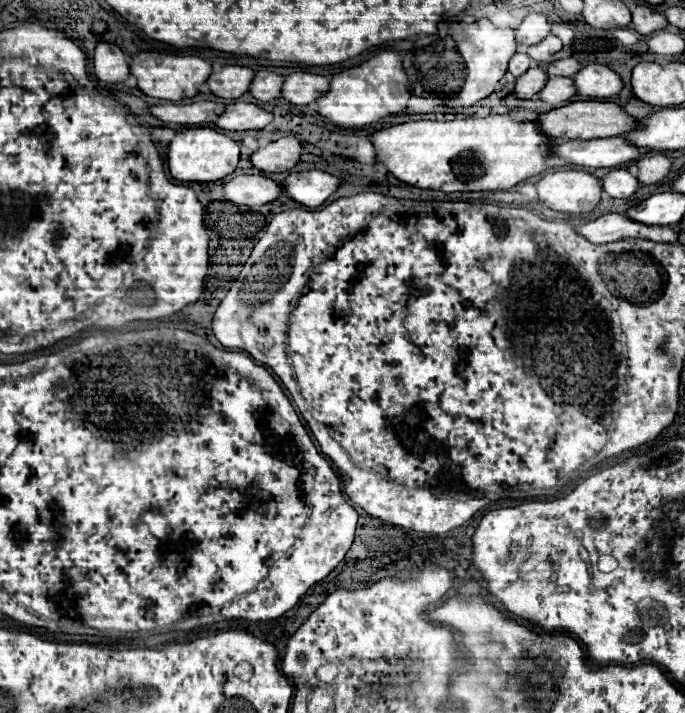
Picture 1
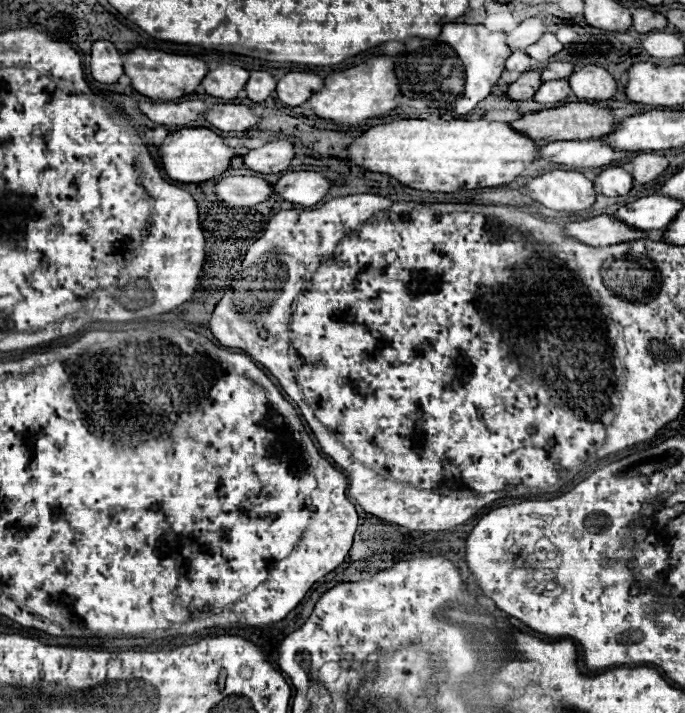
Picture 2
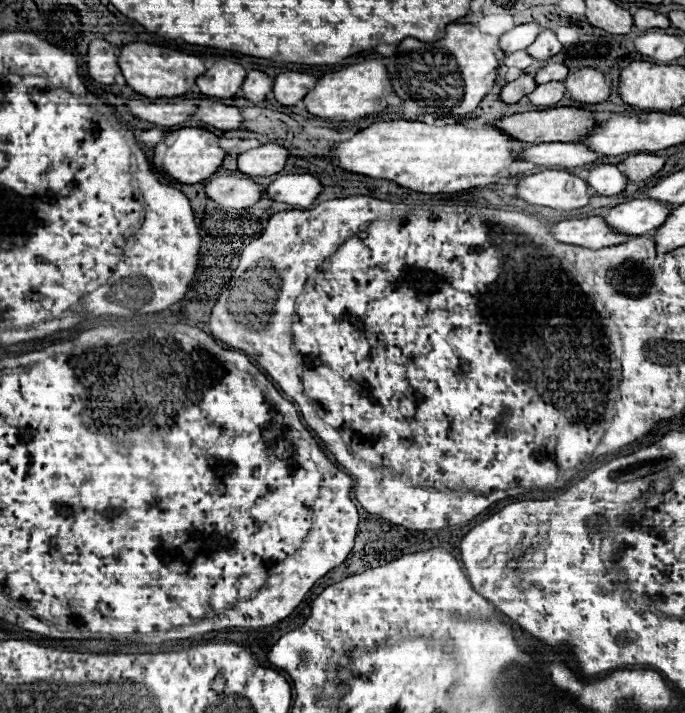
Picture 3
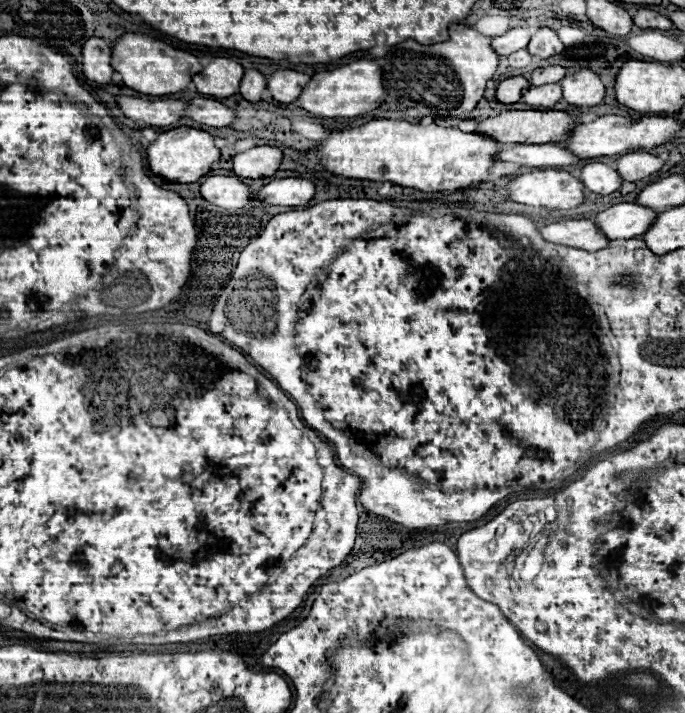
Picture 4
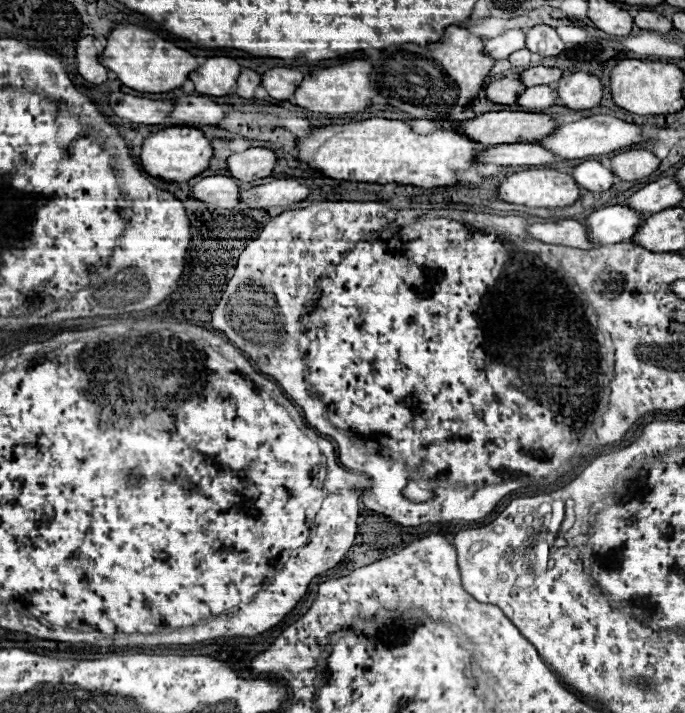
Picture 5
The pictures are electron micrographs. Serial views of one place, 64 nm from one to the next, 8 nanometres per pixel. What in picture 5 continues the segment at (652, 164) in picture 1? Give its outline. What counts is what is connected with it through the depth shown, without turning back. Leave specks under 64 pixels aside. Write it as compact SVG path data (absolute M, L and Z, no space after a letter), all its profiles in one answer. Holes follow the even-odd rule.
M628 150L628 152L618 152L612 158L612 172L624 180L640 180L650 176L656 168L660 166L660 158L654 156L648 150Z

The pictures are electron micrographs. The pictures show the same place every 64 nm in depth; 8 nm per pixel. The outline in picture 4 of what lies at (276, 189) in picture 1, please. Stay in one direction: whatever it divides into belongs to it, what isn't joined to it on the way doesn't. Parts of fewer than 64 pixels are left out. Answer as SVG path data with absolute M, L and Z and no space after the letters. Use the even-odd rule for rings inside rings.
M208 176L200 186L200 194L216 206L240 210L252 202L254 192L238 176Z

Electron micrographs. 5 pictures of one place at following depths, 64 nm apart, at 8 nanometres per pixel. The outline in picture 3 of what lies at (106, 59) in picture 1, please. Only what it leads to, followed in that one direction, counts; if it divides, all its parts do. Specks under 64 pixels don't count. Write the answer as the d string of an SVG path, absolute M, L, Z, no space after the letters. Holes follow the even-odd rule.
M92 40L88 46L88 74L92 80L100 84L114 84L114 78L120 74L118 62L116 62L116 48L106 40Z

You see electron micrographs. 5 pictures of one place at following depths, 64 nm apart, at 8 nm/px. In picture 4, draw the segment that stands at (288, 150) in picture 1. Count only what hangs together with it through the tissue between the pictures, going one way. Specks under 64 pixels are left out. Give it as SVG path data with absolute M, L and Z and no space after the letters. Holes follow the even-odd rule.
M256 146L234 156L234 174L242 178L274 176L282 164L282 150L274 146Z

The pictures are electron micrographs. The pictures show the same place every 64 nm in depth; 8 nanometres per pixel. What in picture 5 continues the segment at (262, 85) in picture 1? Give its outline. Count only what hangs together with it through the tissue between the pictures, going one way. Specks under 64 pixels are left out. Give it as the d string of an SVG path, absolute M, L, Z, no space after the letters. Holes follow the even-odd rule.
M242 68L240 72L240 78L238 78L238 88L236 88L236 94L246 98L246 100L252 100L254 98L254 90L260 86L260 74L256 74L254 70L250 68Z

